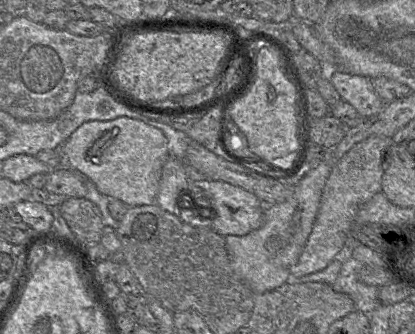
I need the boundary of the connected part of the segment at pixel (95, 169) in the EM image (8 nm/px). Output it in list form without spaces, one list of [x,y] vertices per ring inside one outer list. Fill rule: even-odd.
[[[128,117],[83,123],[64,143],[64,153],[69,159],[69,168],[91,181],[101,194],[122,201],[128,207],[156,203],[162,168],[169,158],[167,139],[162,131]]]

